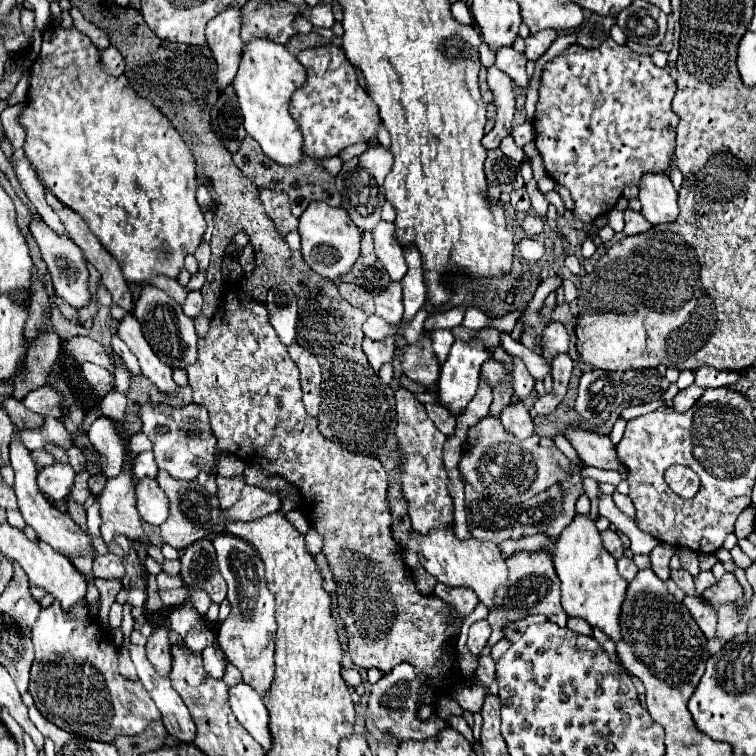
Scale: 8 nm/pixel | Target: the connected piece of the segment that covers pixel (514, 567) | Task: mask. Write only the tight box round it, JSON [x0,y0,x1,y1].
[489,552,567,646]

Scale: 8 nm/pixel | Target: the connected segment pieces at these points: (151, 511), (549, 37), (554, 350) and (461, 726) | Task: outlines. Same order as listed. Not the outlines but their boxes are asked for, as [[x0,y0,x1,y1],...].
[[135,478,169,526],[525,30,557,60],[541,322,569,364],[449,716,475,744]]

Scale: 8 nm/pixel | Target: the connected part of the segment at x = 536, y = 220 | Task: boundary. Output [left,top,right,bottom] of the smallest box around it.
[521,212,545,238]

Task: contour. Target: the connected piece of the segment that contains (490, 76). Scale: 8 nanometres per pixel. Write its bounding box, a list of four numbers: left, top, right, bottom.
[482,66,516,150]

